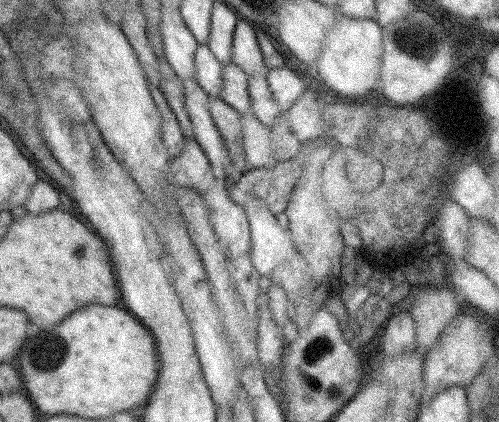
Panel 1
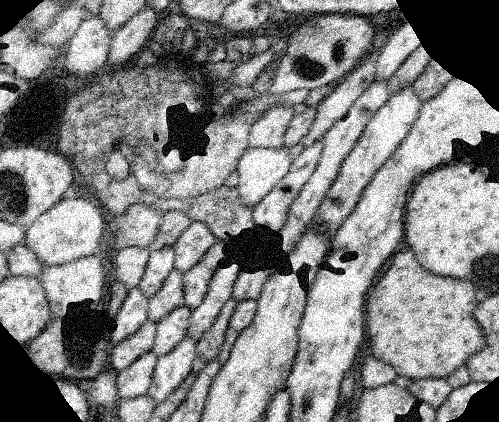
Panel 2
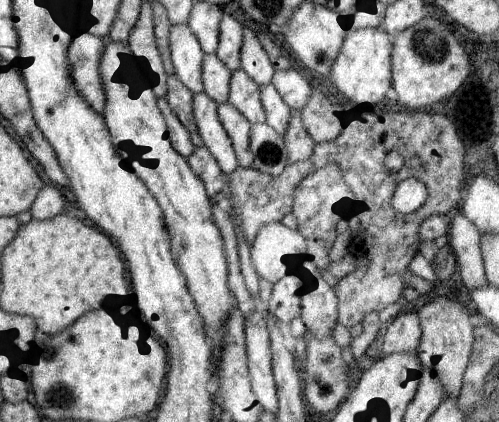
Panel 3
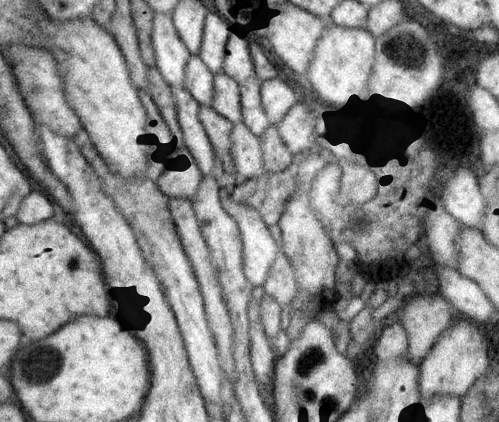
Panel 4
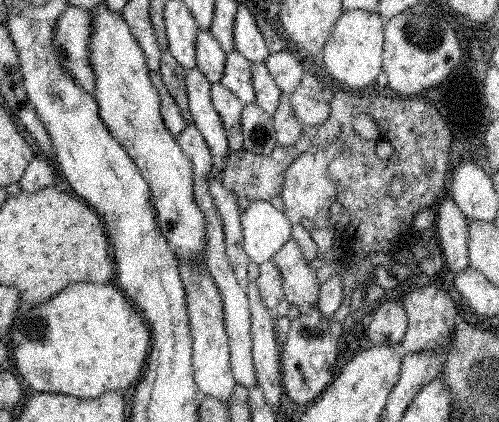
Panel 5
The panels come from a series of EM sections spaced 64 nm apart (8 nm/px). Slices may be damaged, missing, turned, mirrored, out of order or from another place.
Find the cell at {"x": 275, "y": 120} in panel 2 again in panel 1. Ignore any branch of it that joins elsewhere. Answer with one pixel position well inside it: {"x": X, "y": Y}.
{"x": 293, "y": 276}

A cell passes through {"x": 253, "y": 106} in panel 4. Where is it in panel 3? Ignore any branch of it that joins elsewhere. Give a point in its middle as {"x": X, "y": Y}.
{"x": 278, "y": 113}

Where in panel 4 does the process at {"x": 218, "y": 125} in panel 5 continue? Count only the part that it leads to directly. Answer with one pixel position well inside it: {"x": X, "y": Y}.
{"x": 196, "y": 142}

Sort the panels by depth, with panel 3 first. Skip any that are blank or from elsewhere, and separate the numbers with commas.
3, 5, 2, 1, 4

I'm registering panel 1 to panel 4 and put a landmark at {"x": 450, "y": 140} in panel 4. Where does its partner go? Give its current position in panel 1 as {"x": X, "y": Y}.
{"x": 456, "y": 129}

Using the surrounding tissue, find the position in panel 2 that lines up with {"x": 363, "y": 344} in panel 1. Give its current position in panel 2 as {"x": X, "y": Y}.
{"x": 275, "y": 38}

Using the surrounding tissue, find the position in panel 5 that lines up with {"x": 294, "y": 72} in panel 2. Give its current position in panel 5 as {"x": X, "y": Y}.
{"x": 311, "y": 320}

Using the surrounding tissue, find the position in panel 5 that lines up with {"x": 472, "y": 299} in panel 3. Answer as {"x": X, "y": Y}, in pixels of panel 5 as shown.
{"x": 459, "y": 289}

